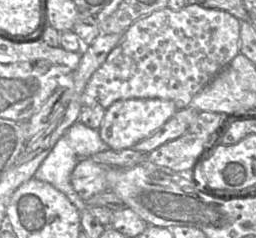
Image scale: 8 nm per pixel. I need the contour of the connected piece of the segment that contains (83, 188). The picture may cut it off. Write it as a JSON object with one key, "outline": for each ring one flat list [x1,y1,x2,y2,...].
{"outline":[[81,158,78,162,78,164,76,165,76,167,74,168,72,174,71,174,71,184,74,188,74,190,78,193,78,195,84,200,87,201,89,200,92,196,101,193,101,192,105,192,107,190,109,190,108,187,108,182,107,182,107,171,108,168,115,168,115,167,108,167,105,166,103,164,97,163,94,160,92,160,91,158]]}

